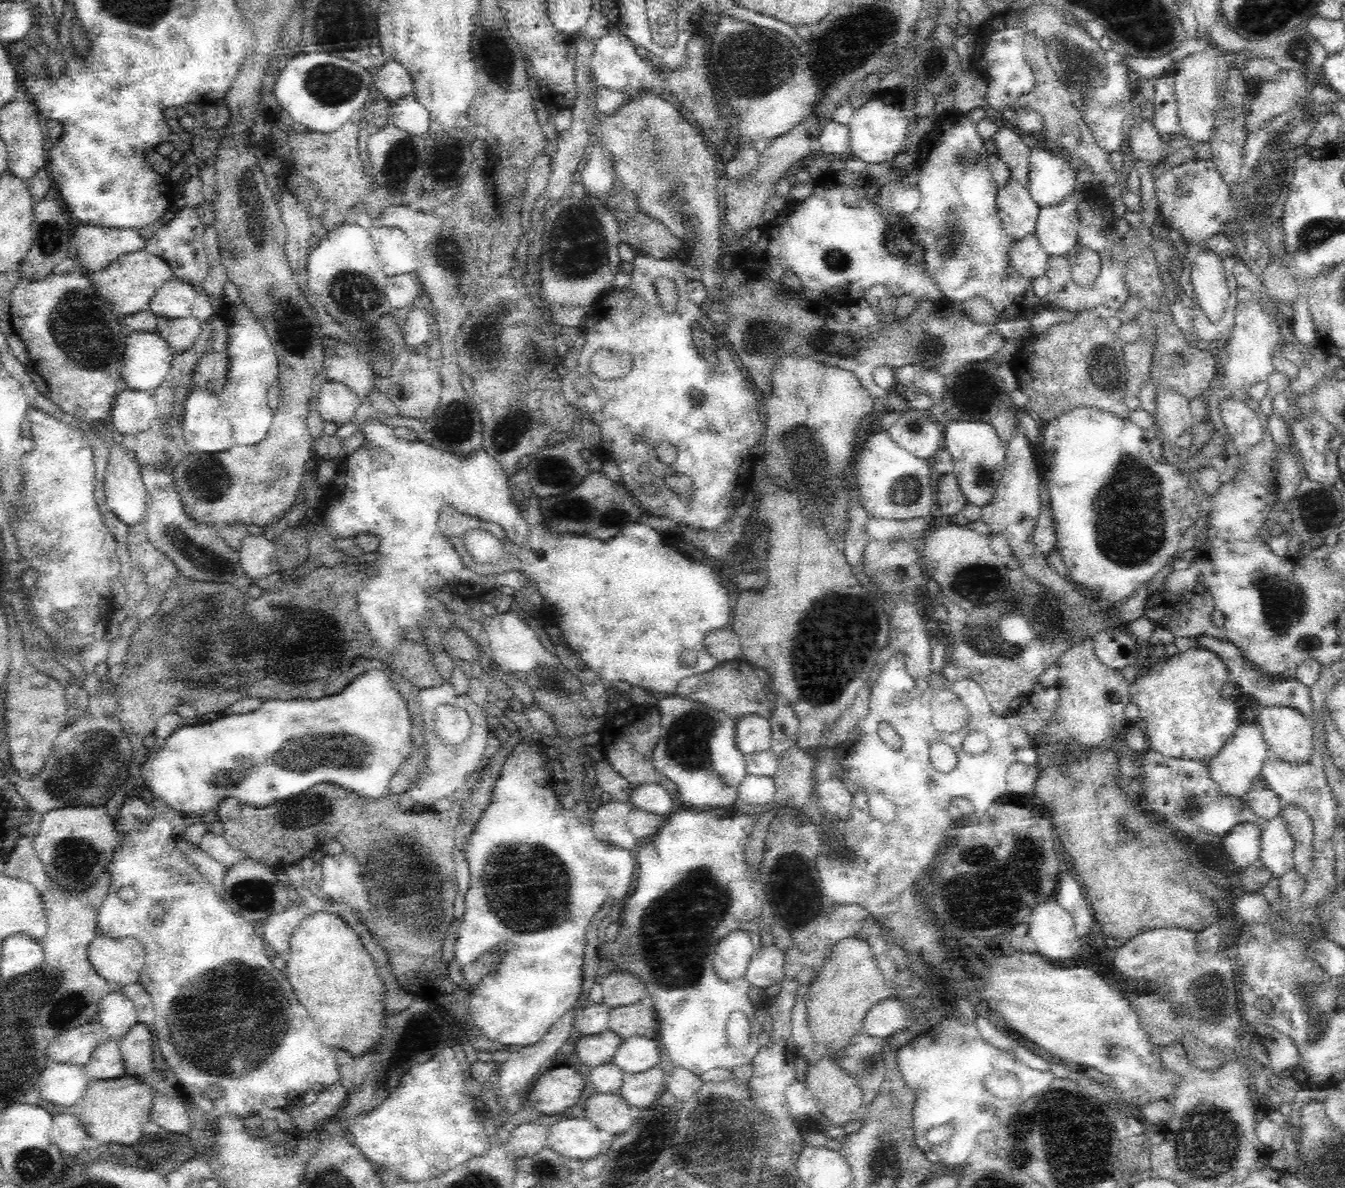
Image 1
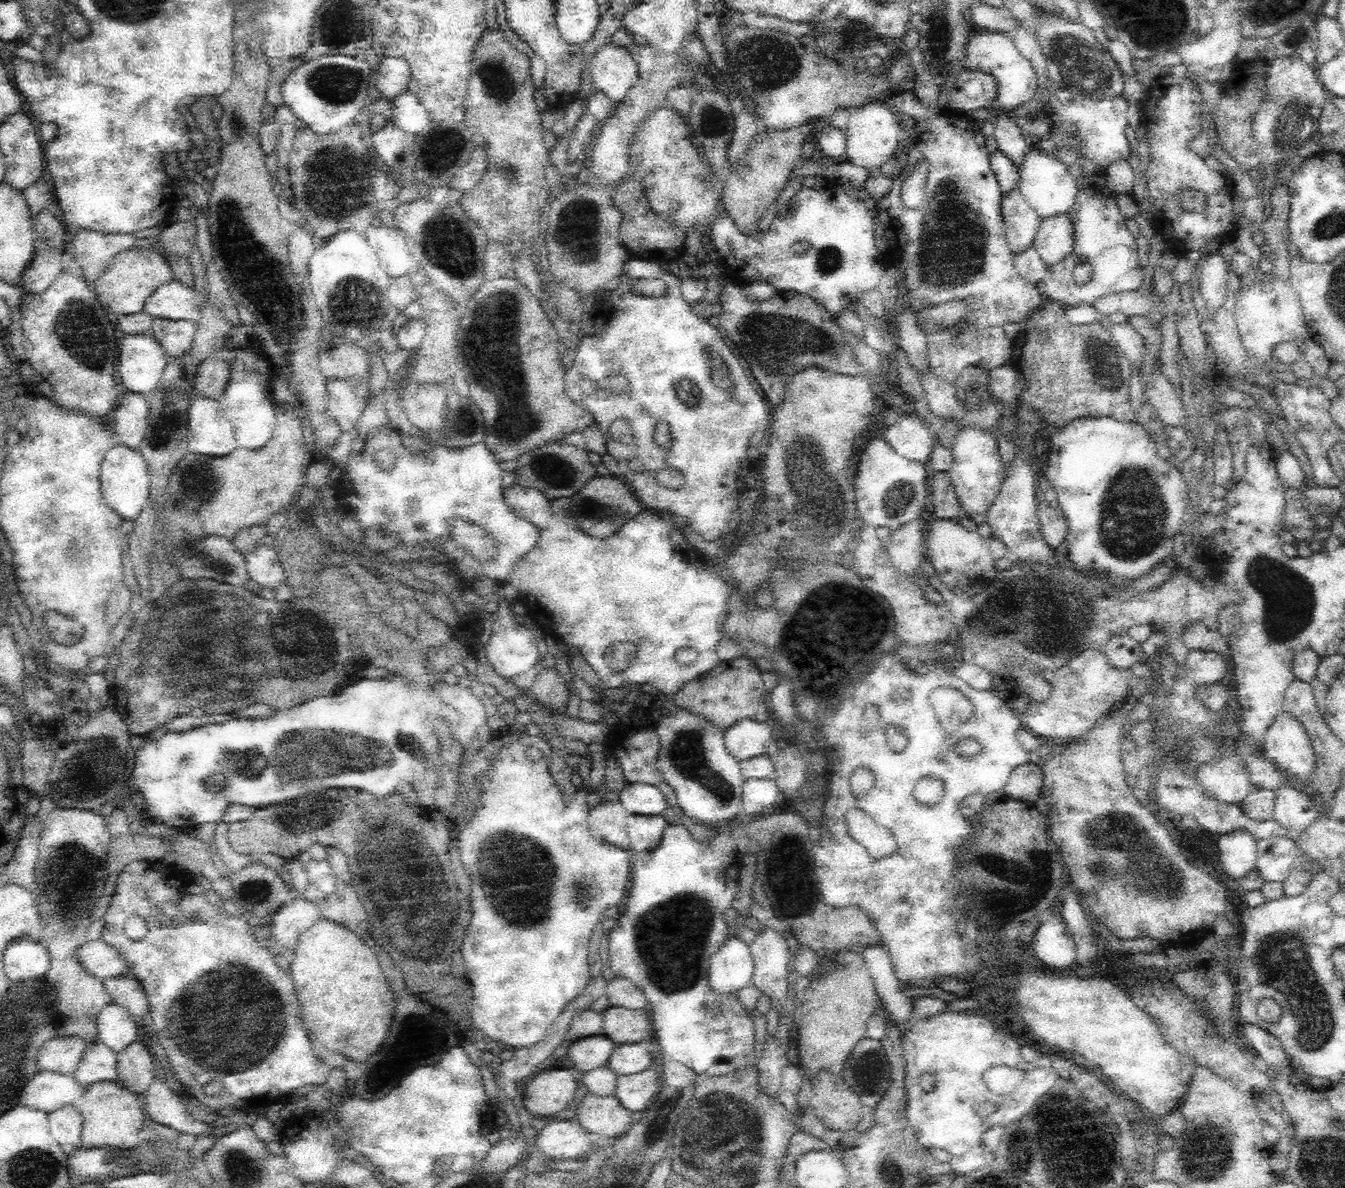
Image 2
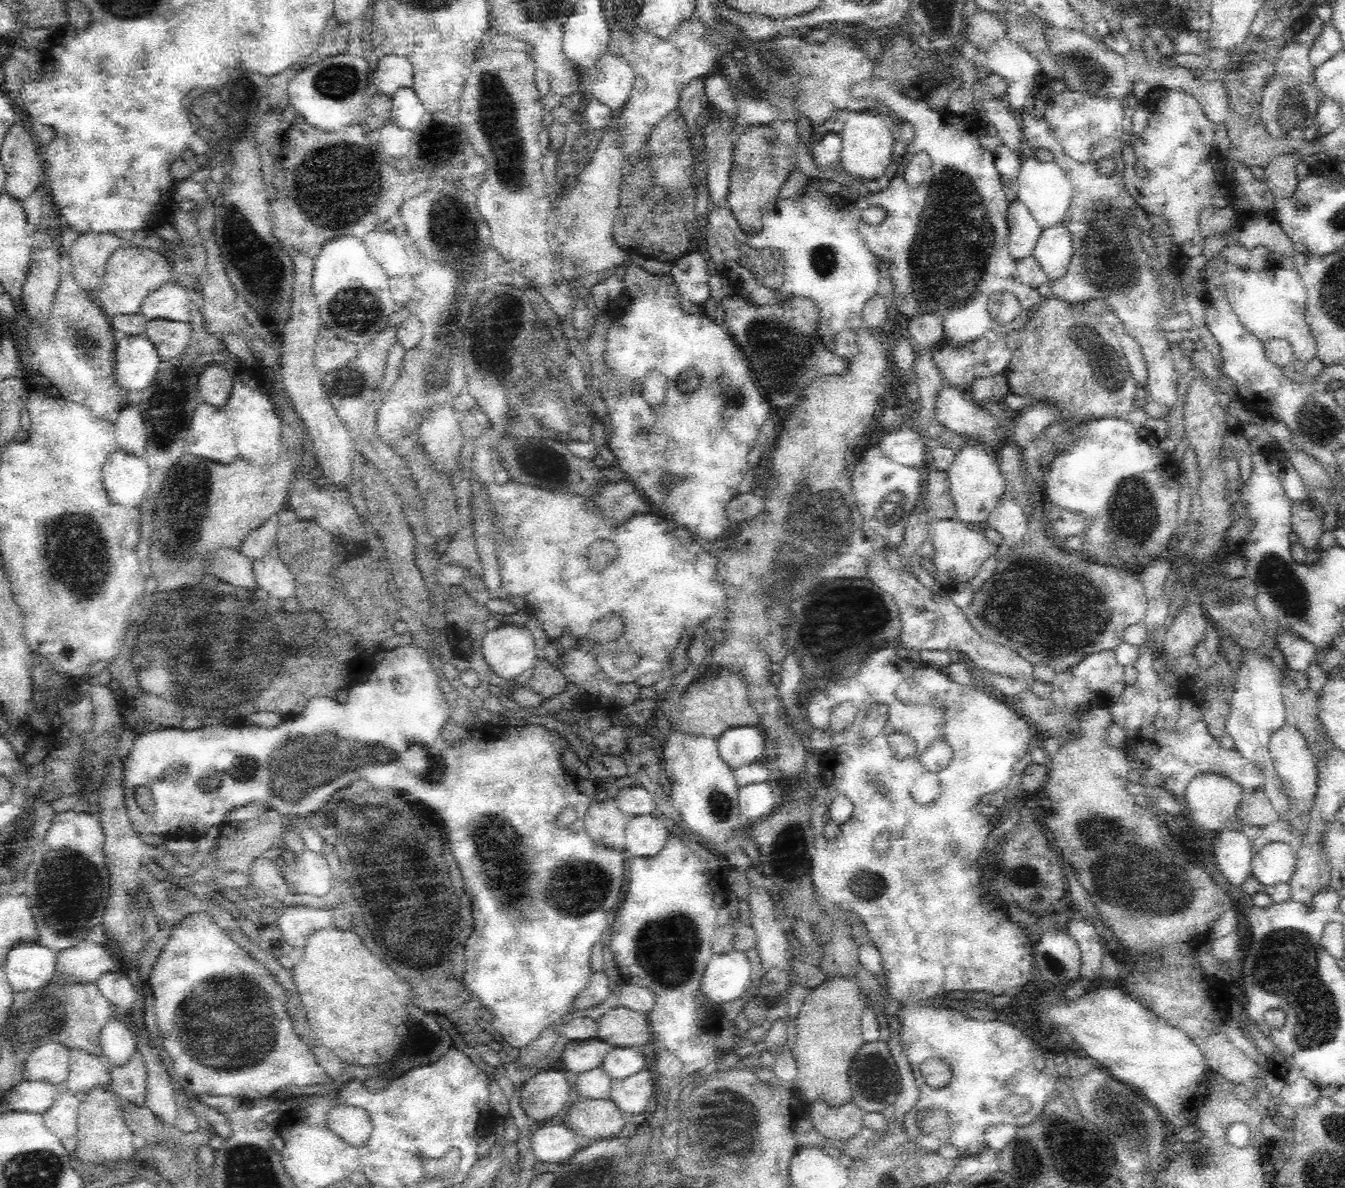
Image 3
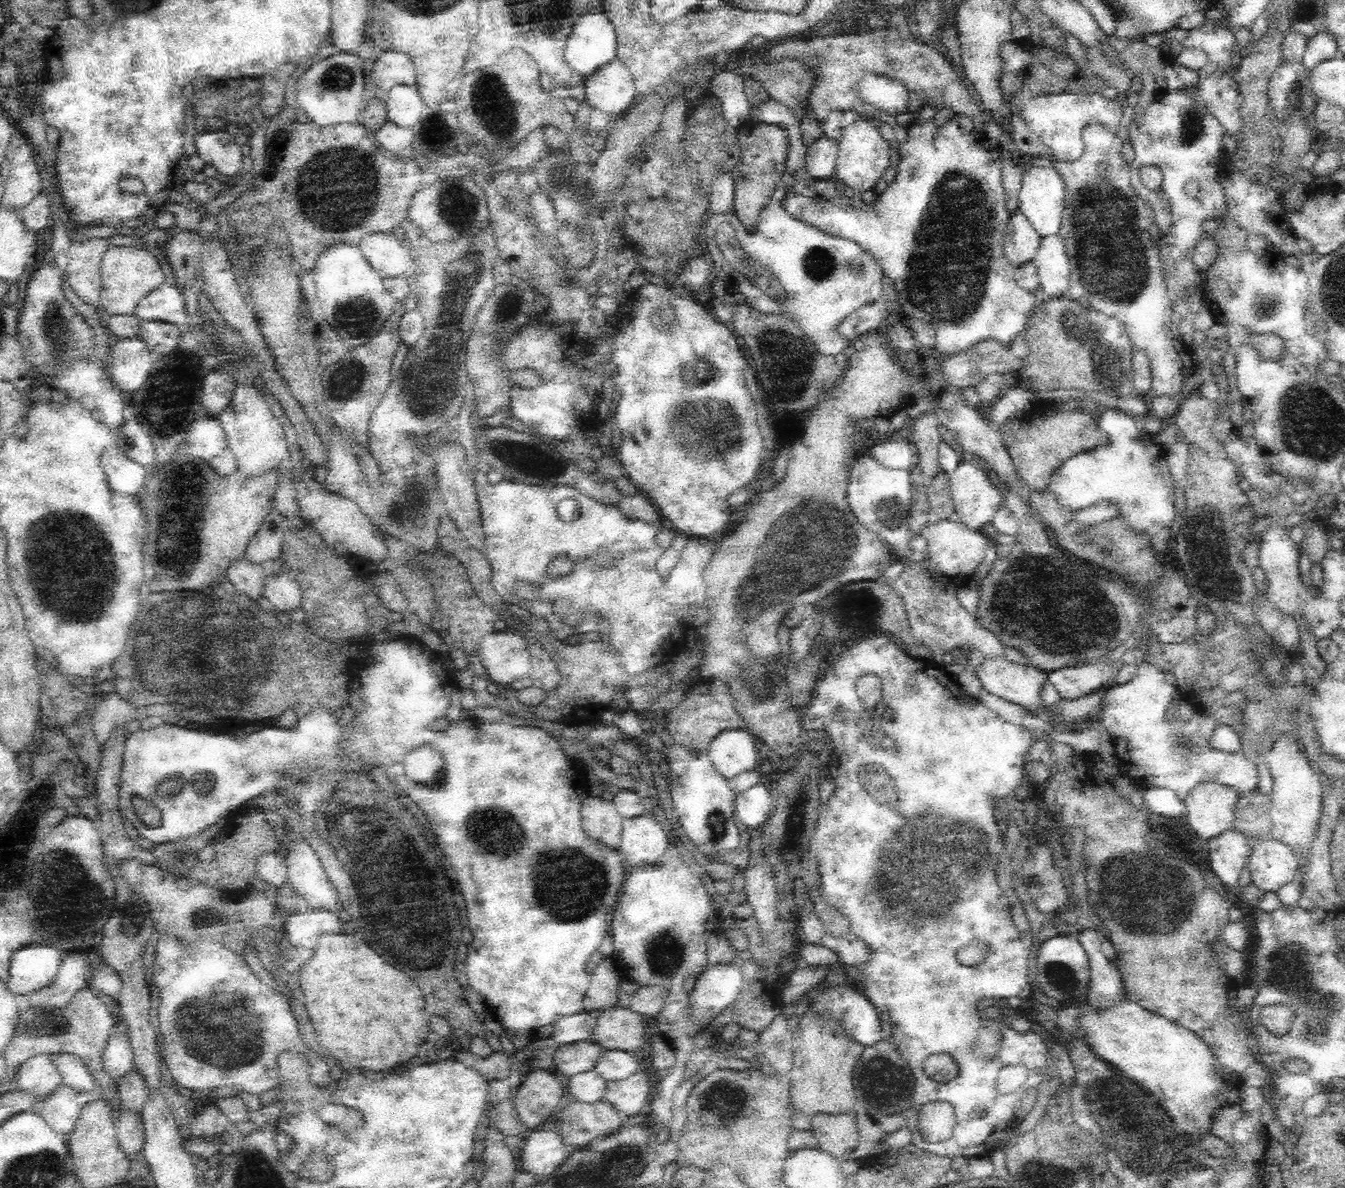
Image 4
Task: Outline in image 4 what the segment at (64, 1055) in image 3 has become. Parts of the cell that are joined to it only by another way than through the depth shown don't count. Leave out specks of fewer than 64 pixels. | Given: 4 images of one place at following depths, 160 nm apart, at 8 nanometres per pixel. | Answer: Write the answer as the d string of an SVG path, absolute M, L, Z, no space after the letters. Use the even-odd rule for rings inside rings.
M39 1054L20 1064L10 1080L9 1089L26 1091L36 1102L40 1102L54 1092L60 1083L62 1075L58 1073L54 1059L49 1054Z

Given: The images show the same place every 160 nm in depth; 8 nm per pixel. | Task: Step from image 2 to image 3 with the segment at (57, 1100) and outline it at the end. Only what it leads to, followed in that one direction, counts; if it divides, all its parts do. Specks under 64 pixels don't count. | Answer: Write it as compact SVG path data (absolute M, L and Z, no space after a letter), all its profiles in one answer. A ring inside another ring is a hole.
M23 1080L4 1096L6 1110L33 1114L46 1112L58 1096L58 1087L44 1081Z

